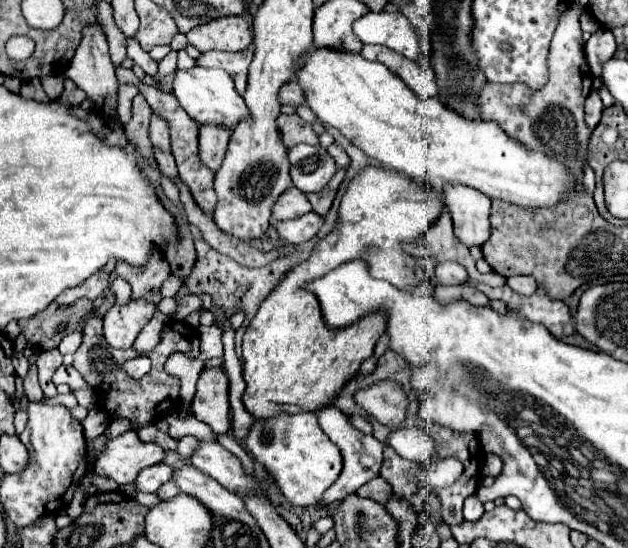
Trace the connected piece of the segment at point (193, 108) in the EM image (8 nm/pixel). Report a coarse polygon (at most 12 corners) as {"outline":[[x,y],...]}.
{"outline":[[191,68],[173,94],[199,124],[227,130],[249,116],[225,70]]}

